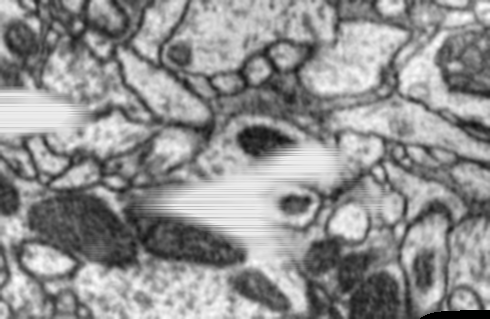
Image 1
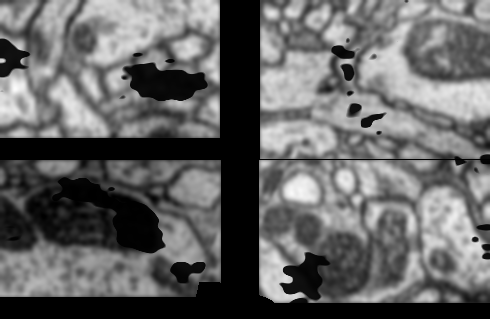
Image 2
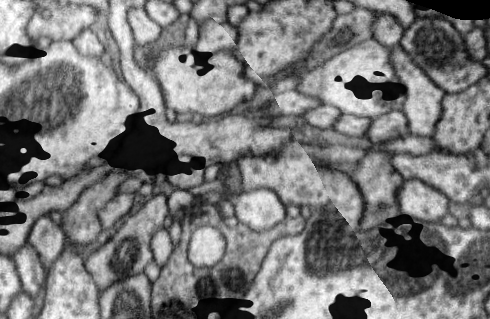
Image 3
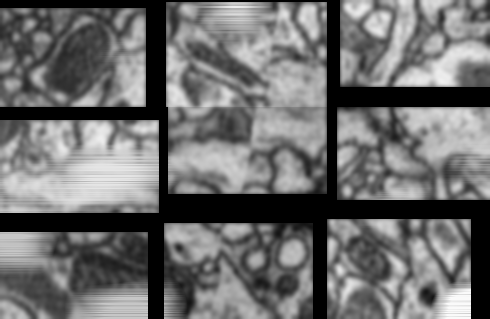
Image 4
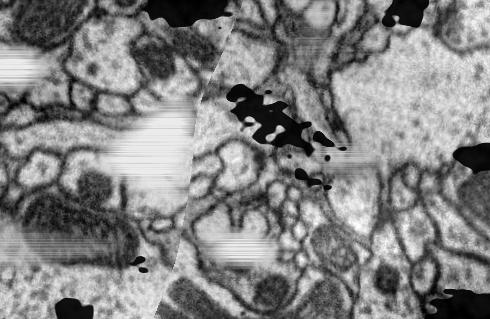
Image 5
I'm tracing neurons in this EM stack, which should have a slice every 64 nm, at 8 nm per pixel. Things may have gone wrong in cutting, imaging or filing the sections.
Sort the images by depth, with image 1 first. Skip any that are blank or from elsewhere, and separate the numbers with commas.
1, 2, 3, 4, 5

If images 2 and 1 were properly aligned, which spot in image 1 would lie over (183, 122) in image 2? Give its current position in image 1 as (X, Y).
(286, 135)

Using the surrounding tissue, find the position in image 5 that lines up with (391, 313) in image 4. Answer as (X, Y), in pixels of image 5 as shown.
(350, 296)

